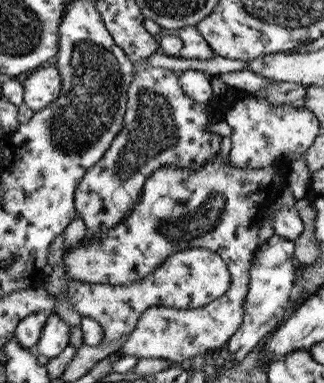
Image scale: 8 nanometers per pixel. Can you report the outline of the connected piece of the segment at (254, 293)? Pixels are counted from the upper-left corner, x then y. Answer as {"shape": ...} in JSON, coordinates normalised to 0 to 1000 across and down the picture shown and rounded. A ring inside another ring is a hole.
{"shape":[[[840,611],[821,627],[821,637],[787,650],[781,684],[765,705],[759,778],[747,789],[747,846],[735,846],[722,875],[682,914],[694,950],[713,953],[747,943],[747,935],[775,919],[806,883],[883,820],[883,802],[907,762],[923,710],[923,695],[910,689],[901,668],[907,640],[910,629]]]}

